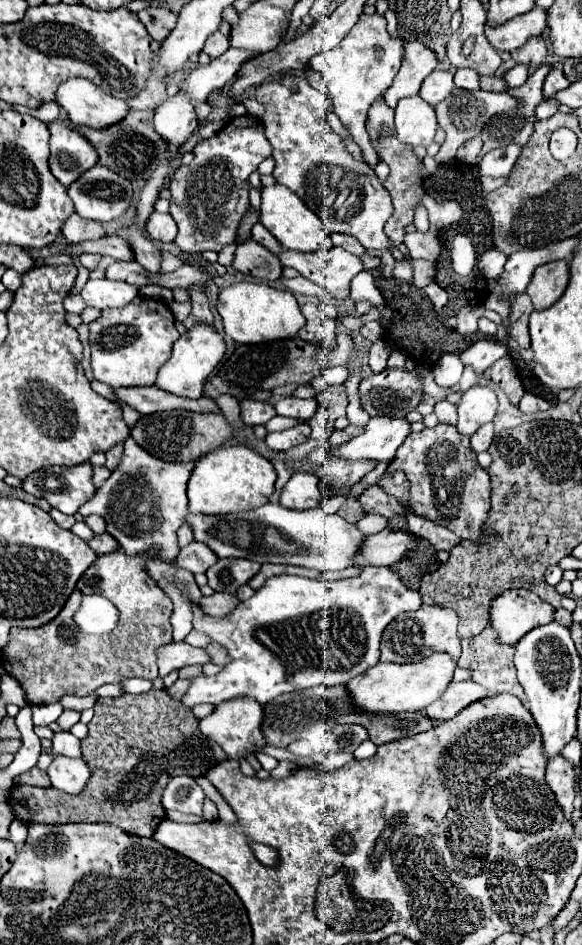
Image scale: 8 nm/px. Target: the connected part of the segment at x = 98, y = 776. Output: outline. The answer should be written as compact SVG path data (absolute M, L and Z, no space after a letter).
M151 689L143 695L125 693L115 699L99 699L99 703L95 705L95 717L89 721L89 735L81 741L85 763L91 769L91 779L85 791L81 791L81 795L69 797L53 787L13 787L9 803L15 811L15 819L25 823L113 823L129 835L151 837L161 819L165 817L165 811L161 807L161 795L171 775L199 777L205 775L211 767L215 767L217 761L227 759L225 751L217 743L201 735L197 723L199 721L193 711L187 709L181 701L171 699L165 689Z

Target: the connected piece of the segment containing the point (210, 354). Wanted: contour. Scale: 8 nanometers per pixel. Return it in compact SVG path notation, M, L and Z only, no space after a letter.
M205 321L203 323L195 323L185 335L181 335L175 341L173 355L159 369L155 385L161 387L163 391L173 393L173 395L199 399L199 397L203 397L203 385L205 385L207 377L211 375L211 371L215 369L215 365L221 361L223 353L225 353L225 339L215 331L215 327L209 325L209 323L205 323Z

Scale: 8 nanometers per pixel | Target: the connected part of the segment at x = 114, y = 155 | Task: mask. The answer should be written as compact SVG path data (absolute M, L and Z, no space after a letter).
M131 109L129 115L123 121L107 127L105 131L95 131L95 129L89 129L89 127L77 127L69 119L57 119L57 121L79 129L87 137L87 141L97 149L99 163L109 167L117 175L121 175L125 179L131 179L131 181L145 181L145 179L149 179L151 173L161 163L161 159L165 161L171 155L169 153L169 143L153 129L153 111Z

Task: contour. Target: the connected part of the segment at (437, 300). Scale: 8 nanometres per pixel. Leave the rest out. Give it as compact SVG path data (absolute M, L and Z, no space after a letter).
M431 281L427 287L423 287L423 291L425 291L425 295L431 299L435 311L439 311L439 309L447 303L447 299L449 299L449 297L447 297L447 291L441 289L435 281Z

